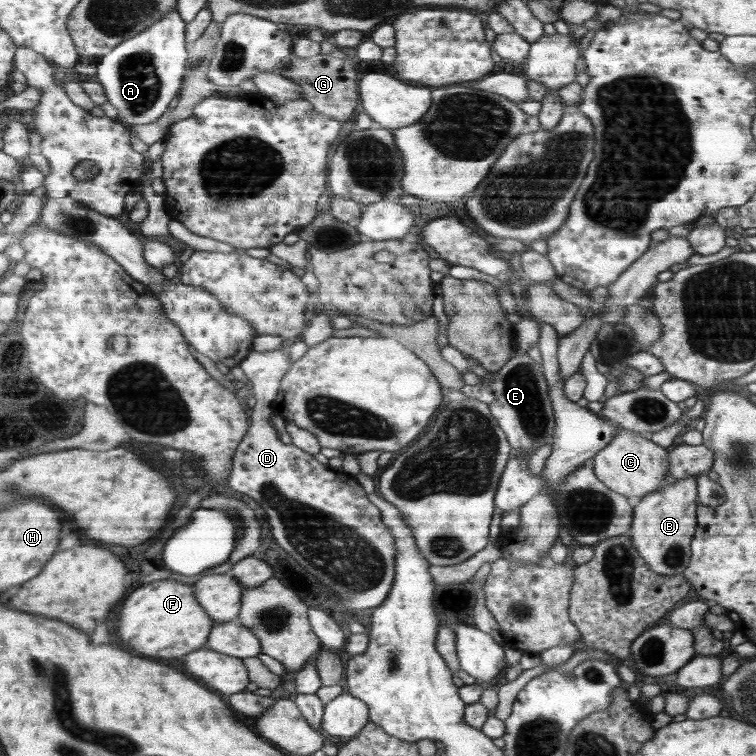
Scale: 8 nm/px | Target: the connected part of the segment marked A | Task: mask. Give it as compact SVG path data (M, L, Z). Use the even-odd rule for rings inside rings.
M174 7L160 21L136 34L132 40L126 39L116 45L106 56L97 60L96 76L98 76L98 83L104 86L108 103L118 109L118 121L124 119L124 121L134 123L134 125L154 122L170 108L172 99L181 93L188 62L188 46L185 42L186 25L184 19L180 17L178 9Z

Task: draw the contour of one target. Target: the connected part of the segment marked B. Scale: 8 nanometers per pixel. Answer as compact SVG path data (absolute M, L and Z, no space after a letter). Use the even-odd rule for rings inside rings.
M698 475L677 479L671 485L665 483L654 492L642 497L633 508L633 519L628 530L634 547L652 571L662 575L684 574L691 559L691 540L696 532L696 508L698 508L696 487Z

